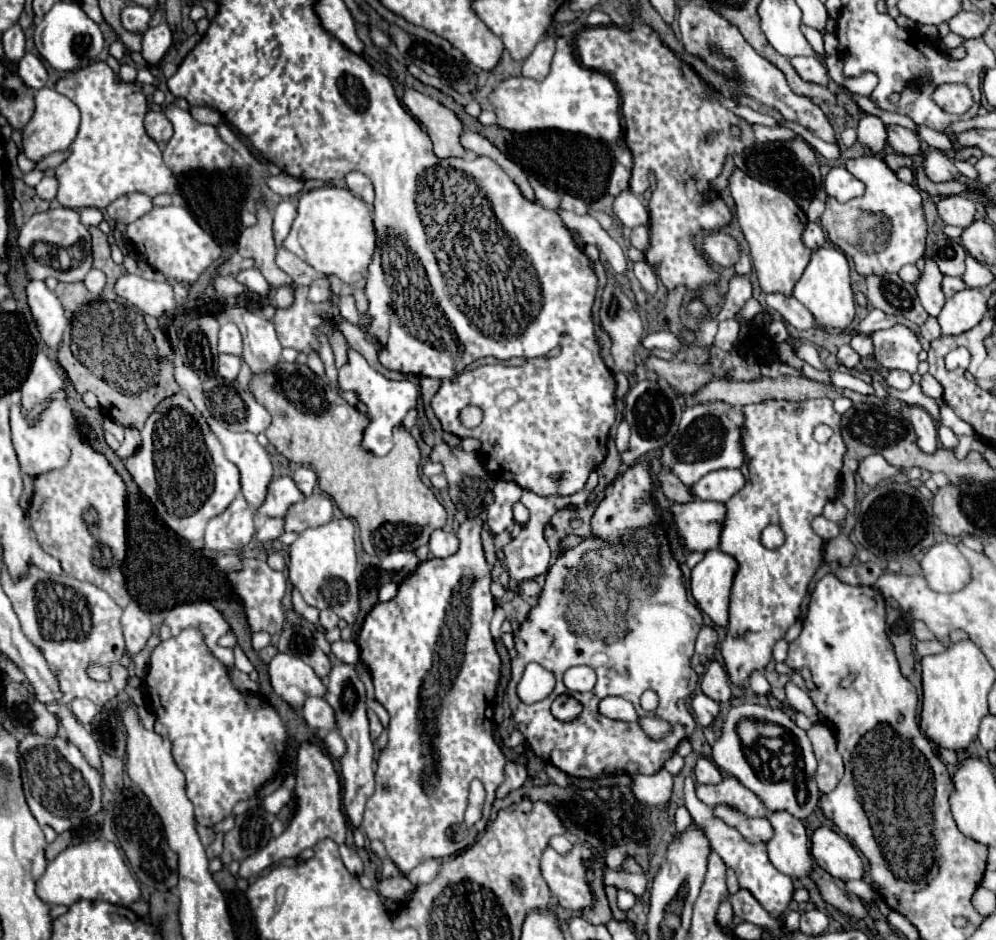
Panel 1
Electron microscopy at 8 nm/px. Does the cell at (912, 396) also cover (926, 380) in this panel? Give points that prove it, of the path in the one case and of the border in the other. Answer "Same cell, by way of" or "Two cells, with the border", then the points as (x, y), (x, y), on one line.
Two cells, with the border (920, 383), (922, 390), (925, 392), (925, 395), (932, 397), (932, 400), (935, 400), (936, 404), (939, 406)

